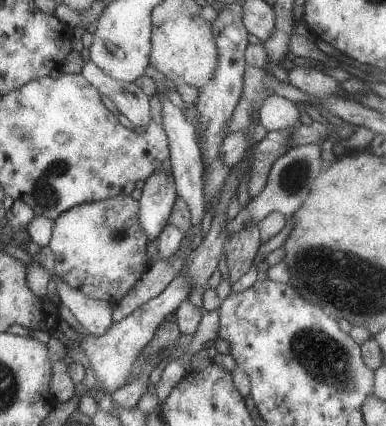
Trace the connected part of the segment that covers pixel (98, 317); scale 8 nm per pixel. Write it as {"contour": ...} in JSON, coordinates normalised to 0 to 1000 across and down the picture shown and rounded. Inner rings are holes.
{"contour":[[[150,646],[132,655],[145,688],[153,697],[153,711],[176,721],[181,735],[192,739],[197,754],[228,777],[233,786],[259,789],[275,782],[275,772],[293,756],[285,749],[290,739],[290,718],[282,711],[223,697],[202,678],[187,678],[176,664],[161,660]]]}

